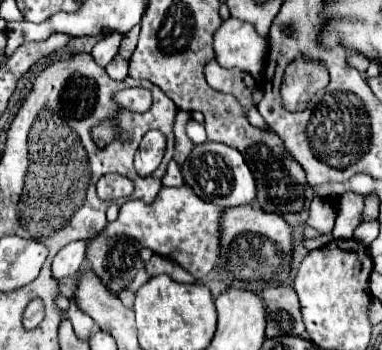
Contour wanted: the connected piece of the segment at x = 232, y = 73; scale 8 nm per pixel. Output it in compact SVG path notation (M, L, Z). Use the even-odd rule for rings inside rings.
M211 59L205 65L205 79L207 79L209 87L217 89L219 93L233 95L239 101L245 115L249 113L249 109L253 107L251 95L255 89L255 81L251 75L247 75L245 71L237 71L237 69L223 69L223 67L219 67L219 63L215 59Z

